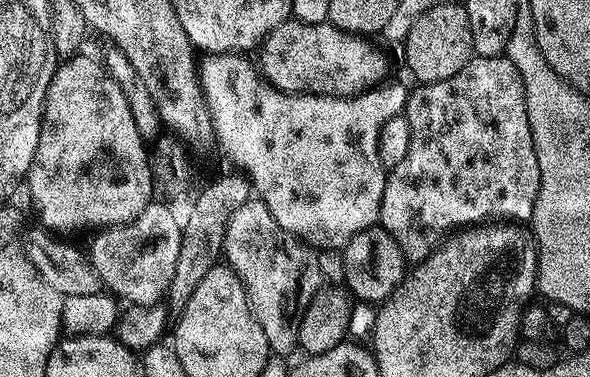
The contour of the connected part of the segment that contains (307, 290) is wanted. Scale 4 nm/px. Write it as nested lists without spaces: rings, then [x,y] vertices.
[[[251,197],[230,217],[223,258],[242,281],[246,301],[258,325],[262,325],[262,333],[266,333],[266,345],[273,356],[288,357],[297,350],[298,325],[306,305],[322,289],[319,257],[308,244],[282,229],[258,197]]]

